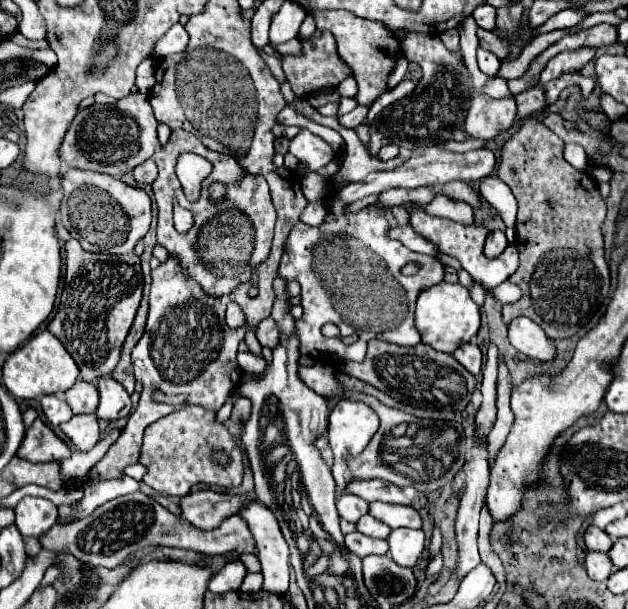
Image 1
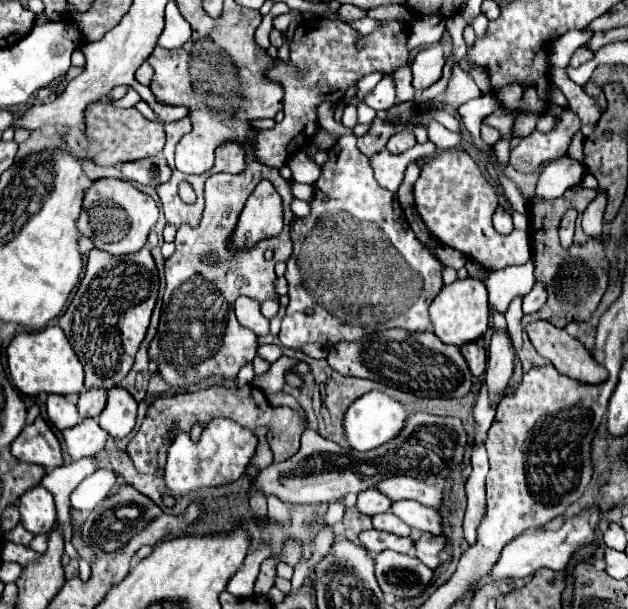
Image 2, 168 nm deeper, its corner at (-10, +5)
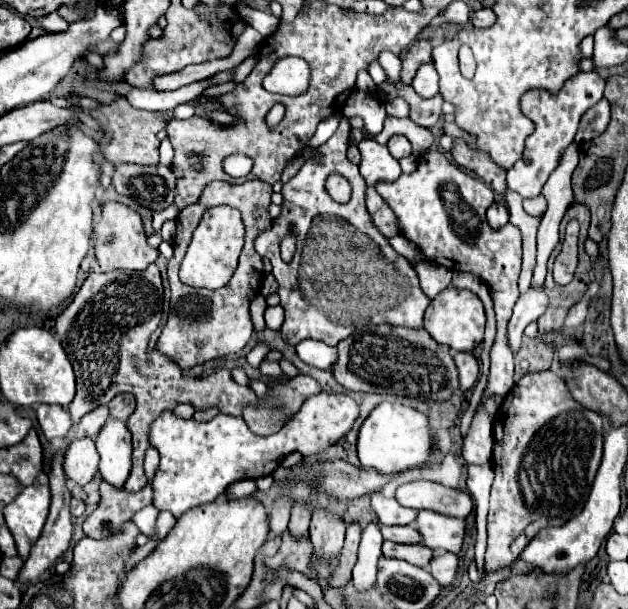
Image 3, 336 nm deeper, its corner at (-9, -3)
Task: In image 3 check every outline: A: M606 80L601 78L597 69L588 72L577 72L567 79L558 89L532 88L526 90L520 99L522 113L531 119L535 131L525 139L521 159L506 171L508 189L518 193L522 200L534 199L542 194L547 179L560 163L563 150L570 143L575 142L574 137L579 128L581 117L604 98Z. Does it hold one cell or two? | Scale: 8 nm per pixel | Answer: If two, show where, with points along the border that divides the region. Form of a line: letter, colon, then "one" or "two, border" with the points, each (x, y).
A: one

